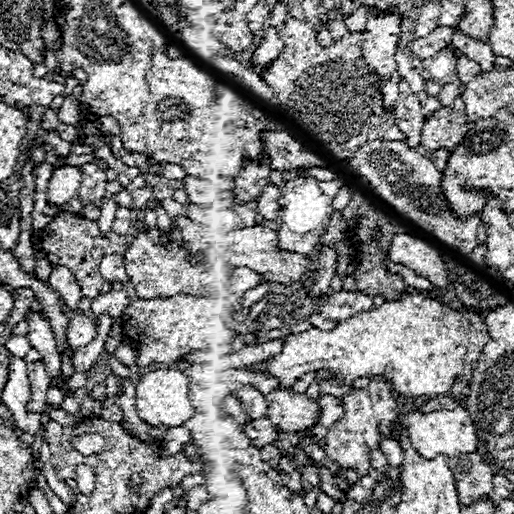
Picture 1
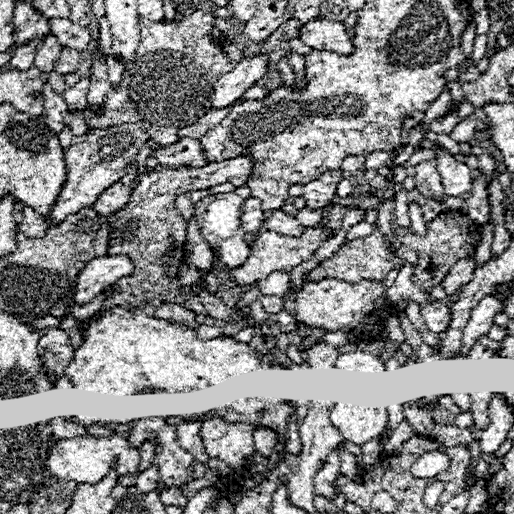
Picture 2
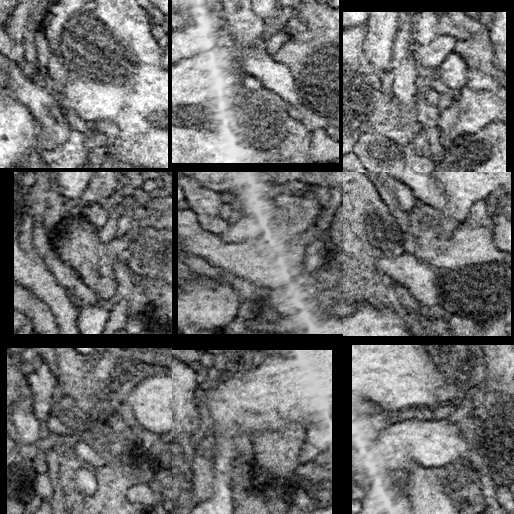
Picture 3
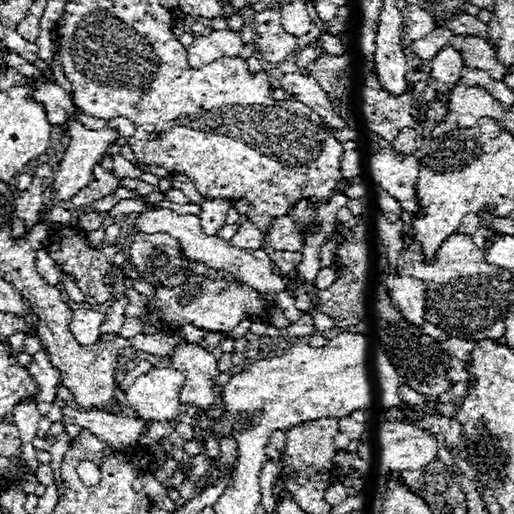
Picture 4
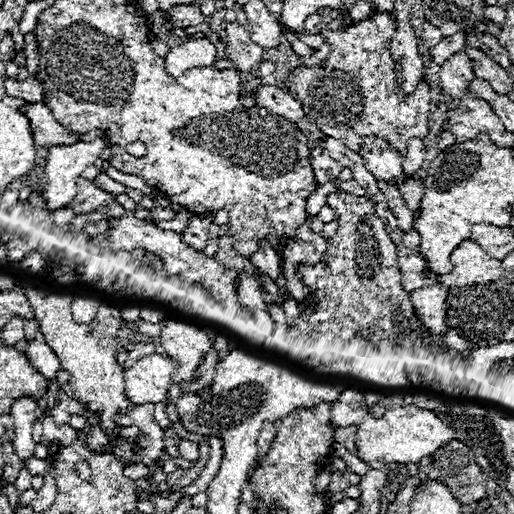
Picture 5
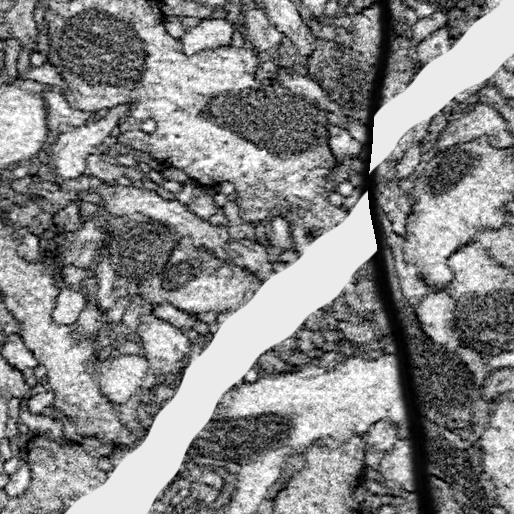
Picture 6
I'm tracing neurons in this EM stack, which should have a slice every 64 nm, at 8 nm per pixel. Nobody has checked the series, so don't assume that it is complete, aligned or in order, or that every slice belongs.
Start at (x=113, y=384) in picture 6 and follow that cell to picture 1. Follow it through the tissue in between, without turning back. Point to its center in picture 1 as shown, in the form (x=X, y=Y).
(x=160, y=398)

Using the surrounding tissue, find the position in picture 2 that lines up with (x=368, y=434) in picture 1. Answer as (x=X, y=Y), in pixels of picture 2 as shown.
(x=154, y=462)

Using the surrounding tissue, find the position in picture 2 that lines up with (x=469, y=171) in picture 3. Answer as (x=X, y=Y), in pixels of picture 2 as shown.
(x=34, y=157)

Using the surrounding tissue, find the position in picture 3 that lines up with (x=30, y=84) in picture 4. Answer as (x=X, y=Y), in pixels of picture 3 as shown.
(x=18, y=85)

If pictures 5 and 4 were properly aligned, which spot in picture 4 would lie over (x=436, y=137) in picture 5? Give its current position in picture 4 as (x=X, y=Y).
(x=427, y=127)

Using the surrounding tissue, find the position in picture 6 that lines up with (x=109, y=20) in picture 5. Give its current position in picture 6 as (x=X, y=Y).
(x=121, y=5)

